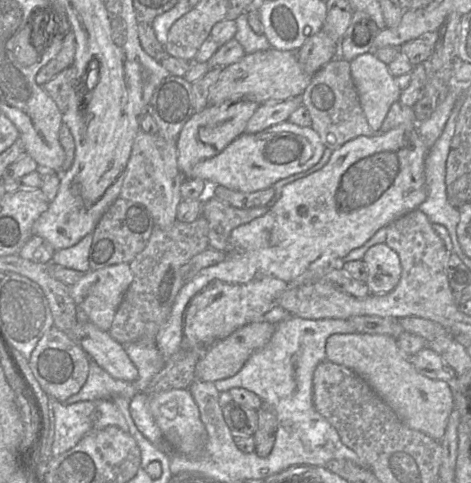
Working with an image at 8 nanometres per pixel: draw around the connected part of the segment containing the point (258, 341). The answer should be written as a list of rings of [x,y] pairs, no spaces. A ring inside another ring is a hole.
[[[258,321],[245,325],[205,350],[195,365],[195,378],[215,382],[237,374],[250,355],[264,347],[275,324]]]

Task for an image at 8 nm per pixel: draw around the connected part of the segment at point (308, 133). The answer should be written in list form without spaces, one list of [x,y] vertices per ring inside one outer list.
[[[284,121],[264,131],[243,133],[218,155],[192,167],[186,179],[202,179],[211,186],[221,185],[241,192],[255,192],[272,187],[277,181],[307,171],[323,156],[326,146],[312,127]]]

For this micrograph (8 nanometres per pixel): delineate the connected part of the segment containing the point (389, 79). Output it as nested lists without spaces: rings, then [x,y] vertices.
[[[374,53],[356,57],[350,66],[367,121],[374,132],[379,132],[390,107],[399,101],[402,90],[389,66]]]

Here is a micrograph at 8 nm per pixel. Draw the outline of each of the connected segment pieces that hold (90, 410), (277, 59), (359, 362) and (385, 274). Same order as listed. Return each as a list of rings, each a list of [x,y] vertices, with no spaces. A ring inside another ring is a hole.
[[[50,397],[49,408],[54,415],[52,457],[74,447],[88,432],[98,431],[92,430],[93,420],[99,418],[93,401],[78,401],[67,405]]]
[[[270,48],[246,54],[240,61],[223,68],[218,81],[210,90],[209,106],[238,99],[250,99],[261,105],[300,97],[311,80],[312,76],[303,71],[295,52]]]
[[[367,333],[333,334],[326,341],[326,356],[363,378],[409,428],[441,441],[454,409],[452,385],[419,373],[399,350],[396,338]]]
[[[386,243],[370,247],[364,257],[368,277],[366,284],[373,295],[384,295],[398,285],[402,268],[398,254]]]

